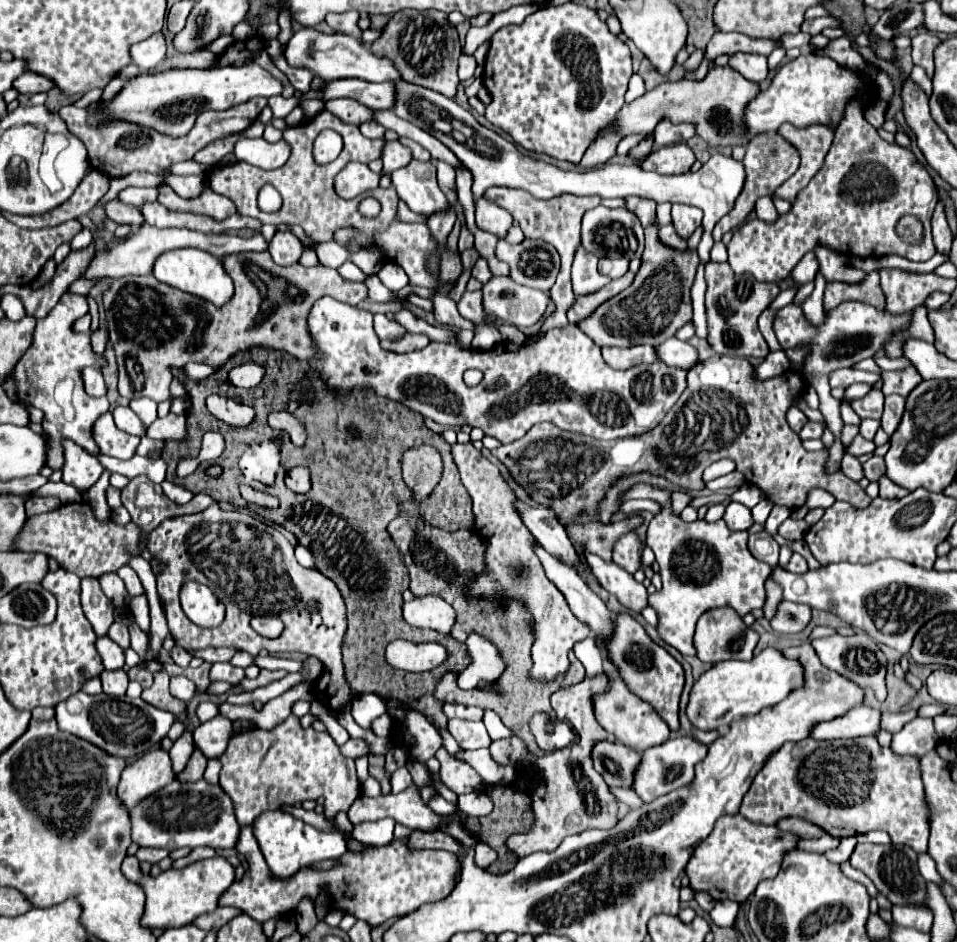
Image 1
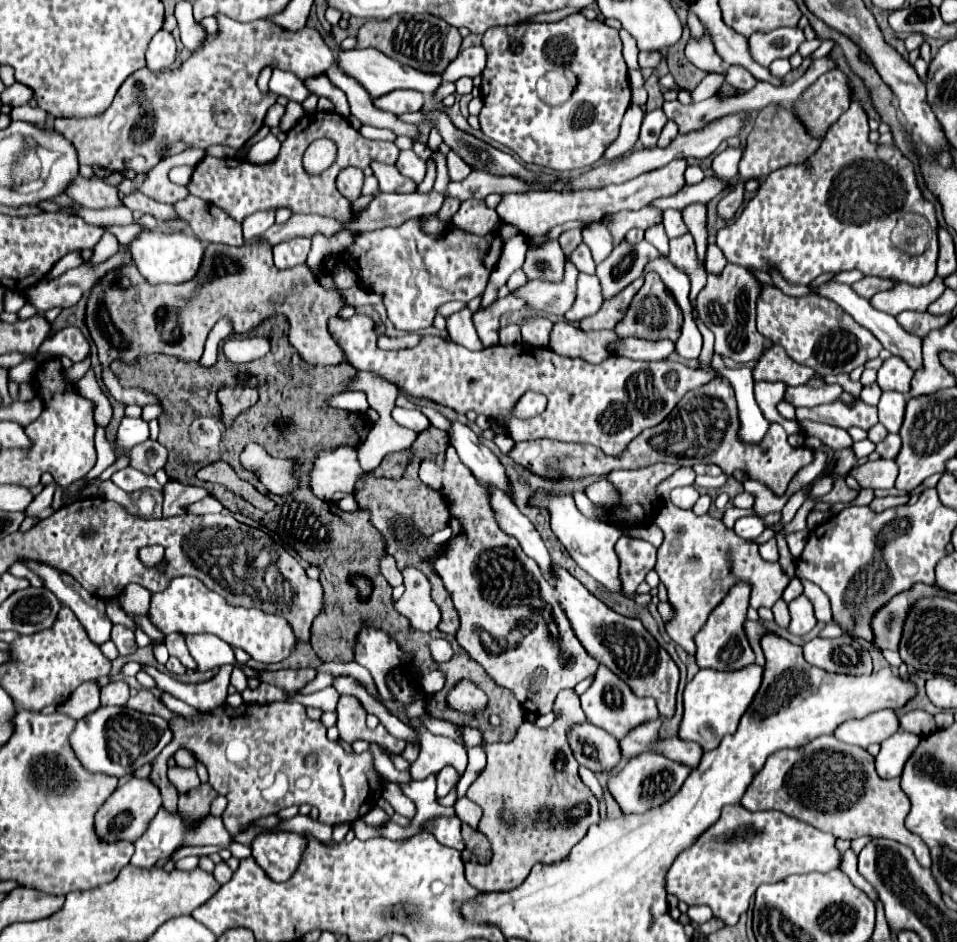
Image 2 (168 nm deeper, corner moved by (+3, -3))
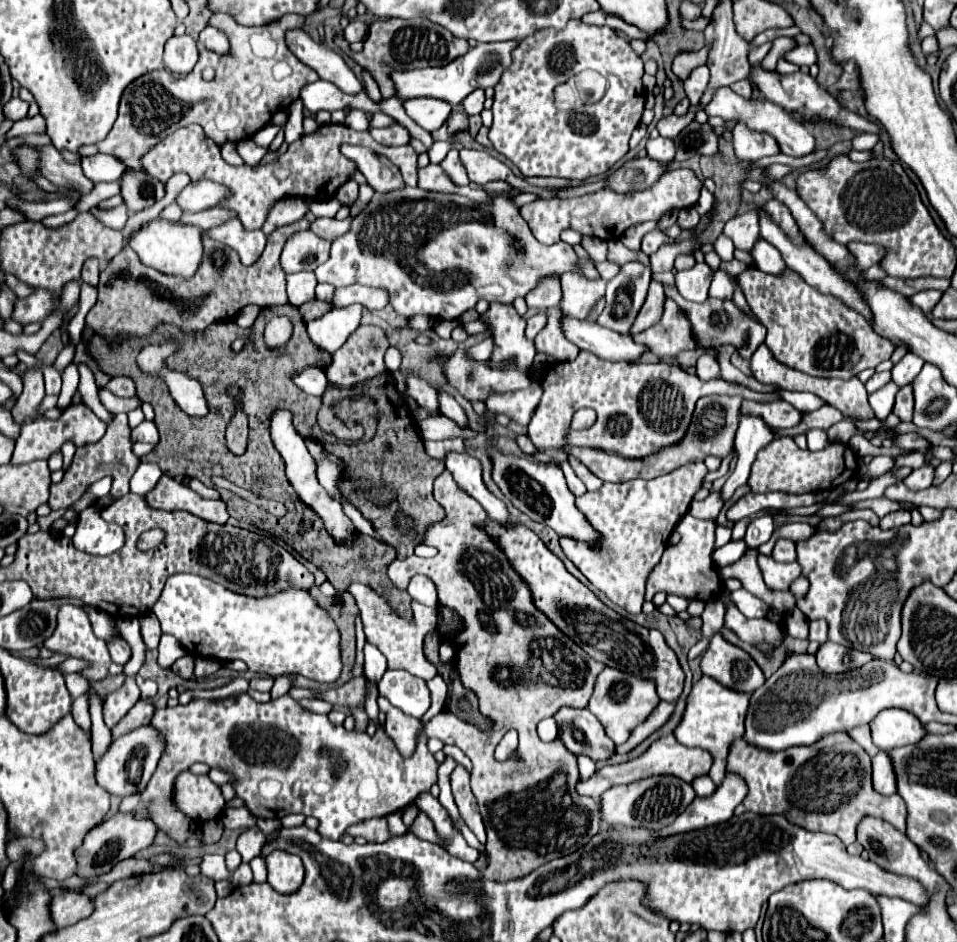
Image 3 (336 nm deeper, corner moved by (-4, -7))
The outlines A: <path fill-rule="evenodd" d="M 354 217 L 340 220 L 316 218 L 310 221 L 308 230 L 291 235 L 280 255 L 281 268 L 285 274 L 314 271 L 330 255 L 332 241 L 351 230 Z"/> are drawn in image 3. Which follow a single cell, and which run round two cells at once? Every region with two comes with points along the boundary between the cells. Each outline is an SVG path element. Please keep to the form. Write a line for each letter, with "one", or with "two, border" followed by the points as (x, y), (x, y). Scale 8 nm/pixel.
A: two, border (307, 230), (319, 237), (331, 242)

